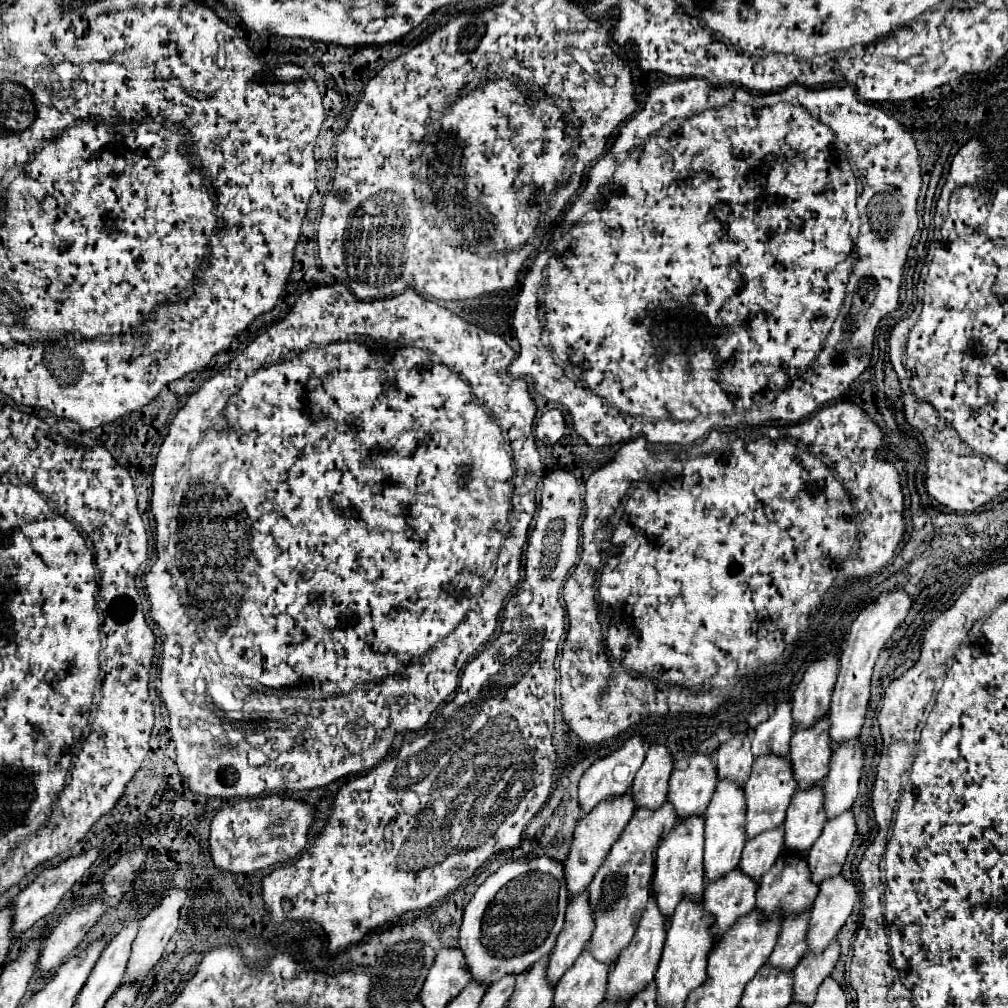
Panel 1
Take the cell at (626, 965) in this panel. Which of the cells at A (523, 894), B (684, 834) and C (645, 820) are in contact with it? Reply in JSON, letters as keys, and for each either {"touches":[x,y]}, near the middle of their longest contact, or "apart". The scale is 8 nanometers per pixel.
{"A":"apart","B":{"touches":[658,905]},"C":{"touches":[636,926]}}

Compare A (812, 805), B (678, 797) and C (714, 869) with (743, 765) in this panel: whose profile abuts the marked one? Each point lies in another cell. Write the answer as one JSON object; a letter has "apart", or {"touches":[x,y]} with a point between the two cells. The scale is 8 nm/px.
{"A":"apart","B":{"touches":[716,767]},"C":{"touches":[731,780]}}

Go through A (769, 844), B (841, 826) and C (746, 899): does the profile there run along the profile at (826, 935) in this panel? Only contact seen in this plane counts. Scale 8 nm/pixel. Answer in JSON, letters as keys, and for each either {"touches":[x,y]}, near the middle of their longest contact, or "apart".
{"A":"apart","B":{"touches":[829,876]},"C":"apart"}

